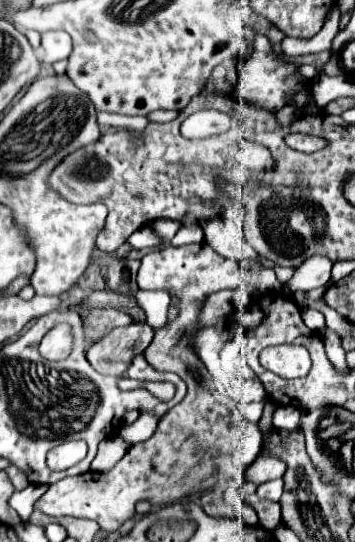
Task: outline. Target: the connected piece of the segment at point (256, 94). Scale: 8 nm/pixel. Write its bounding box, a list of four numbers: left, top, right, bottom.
[235,33,307,111]

